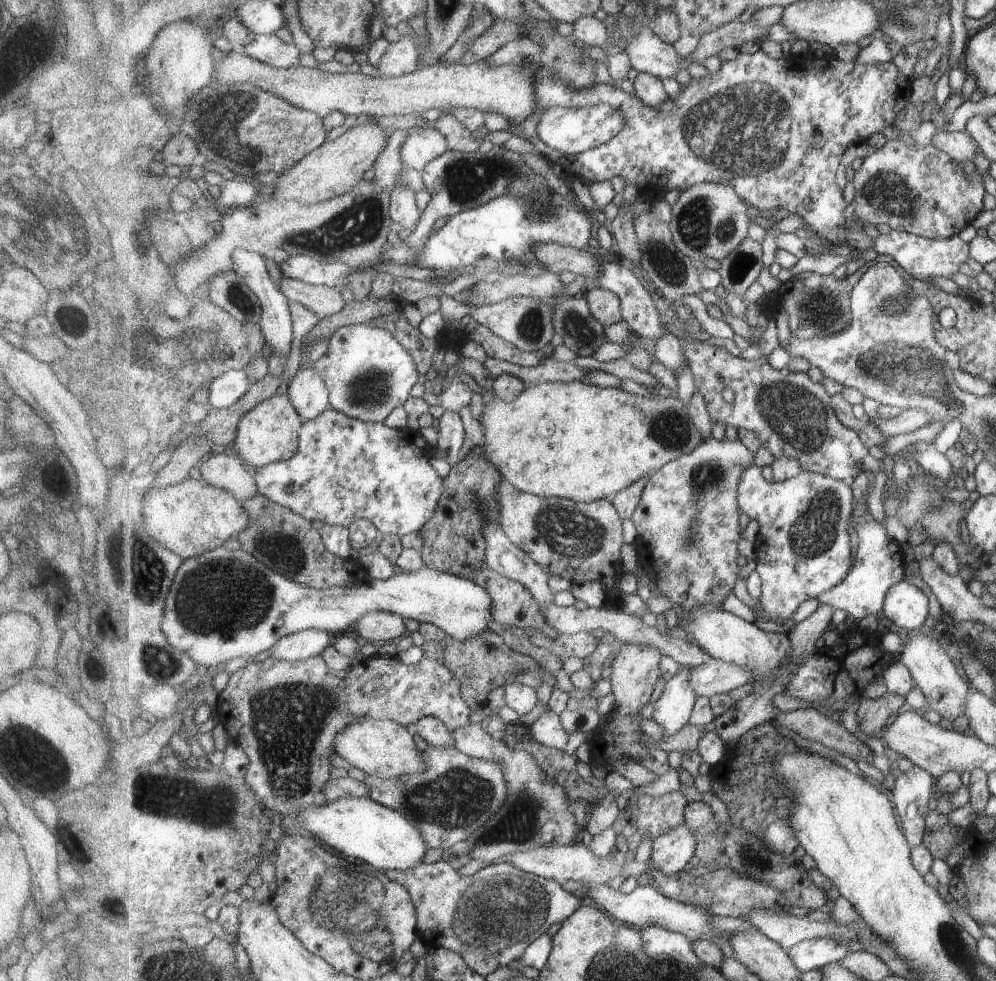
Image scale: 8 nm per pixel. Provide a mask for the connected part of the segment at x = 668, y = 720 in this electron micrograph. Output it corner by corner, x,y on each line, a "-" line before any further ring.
682,666
678,673
667,681
663,692
661,692
659,699
655,702
651,720
663,730
663,739
679,734
690,723
695,704
699,698
697,692
691,686
691,672
693,672
693,669
689,668
689,666

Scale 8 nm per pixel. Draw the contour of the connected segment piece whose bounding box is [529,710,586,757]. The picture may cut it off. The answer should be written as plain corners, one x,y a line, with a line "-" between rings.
548,710
541,714
536,721
529,726
531,734
535,737
537,742
541,744
559,749
564,753
575,757
577,748
586,742
585,737
580,735
577,740
571,736
571,732
567,732
559,714

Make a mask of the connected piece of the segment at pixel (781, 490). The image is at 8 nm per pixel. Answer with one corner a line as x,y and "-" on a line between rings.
749,466
741,478
739,489
740,508
759,524
757,533
756,571
761,575
762,595
757,618
787,620
799,610
799,606
811,598
818,599
821,594
835,588
849,574
853,566
853,541
849,534
849,518
852,518
856,499
850,482
829,476
805,471
799,476
785,481
766,482
761,474
762,468

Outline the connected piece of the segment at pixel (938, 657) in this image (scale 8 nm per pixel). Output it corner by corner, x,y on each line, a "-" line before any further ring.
929,616
917,633
913,632
911,637
904,638
906,644
900,653
901,662
911,671
916,685
927,700
927,707
936,710
943,718
954,723
965,712
965,704
967,704
967,696
969,696
971,686
959,674
959,670
953,664
947,650
941,646
939,638
935,636
935,632
933,632
935,622
933,616

